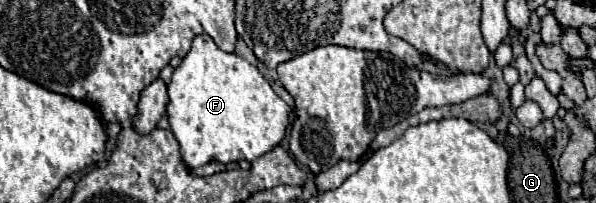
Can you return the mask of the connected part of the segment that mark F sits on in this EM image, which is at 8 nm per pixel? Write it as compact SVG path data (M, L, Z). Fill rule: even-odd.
M208 34L192 40L190 52L172 74L168 98L168 122L188 168L210 162L254 162L280 144L290 124L290 106L272 90L258 68L220 50Z

